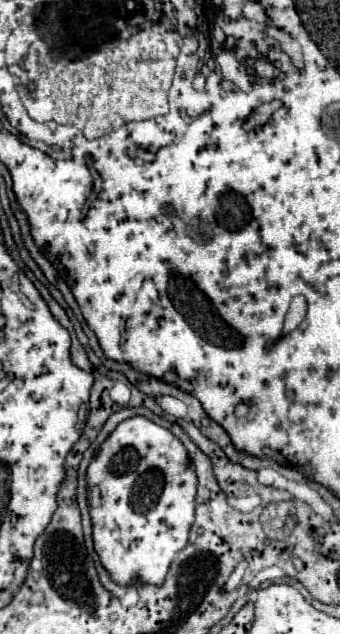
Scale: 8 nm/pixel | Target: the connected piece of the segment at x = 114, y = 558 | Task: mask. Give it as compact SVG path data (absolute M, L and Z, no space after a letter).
M145 417L125 419L107 437L107 441L93 457L87 469L87 483L89 483L87 499L93 521L95 551L99 553L101 563L109 571L111 579L117 581L119 585L129 583L161 585L165 581L173 557L187 545L189 529L195 519L197 477L183 443L169 429Z

